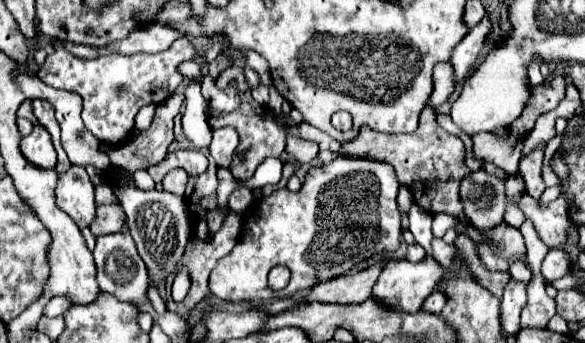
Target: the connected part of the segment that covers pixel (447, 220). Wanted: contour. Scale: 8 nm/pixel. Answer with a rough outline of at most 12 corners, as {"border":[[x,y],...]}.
{"border":[[434,213],[432,233],[442,237],[448,229],[458,227],[460,219],[448,213]]}

